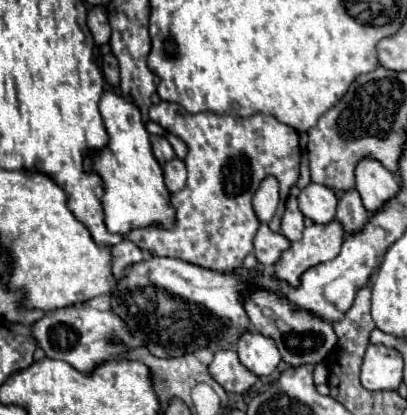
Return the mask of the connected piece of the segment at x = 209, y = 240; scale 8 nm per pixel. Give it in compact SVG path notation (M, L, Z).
M166 101L150 107L150 119L186 143L188 157L184 163L188 181L184 189L170 195L170 205L176 211L174 227L170 231L150 225L132 229L128 239L158 257L178 257L206 269L232 273L242 267L244 257L252 253L252 239L260 227L252 209L252 197L268 175L278 177L280 183L280 205L268 225L272 231L280 231L286 197L290 187L298 181L298 133L290 125L264 113L256 113L248 119L216 113L190 115L178 103Z

